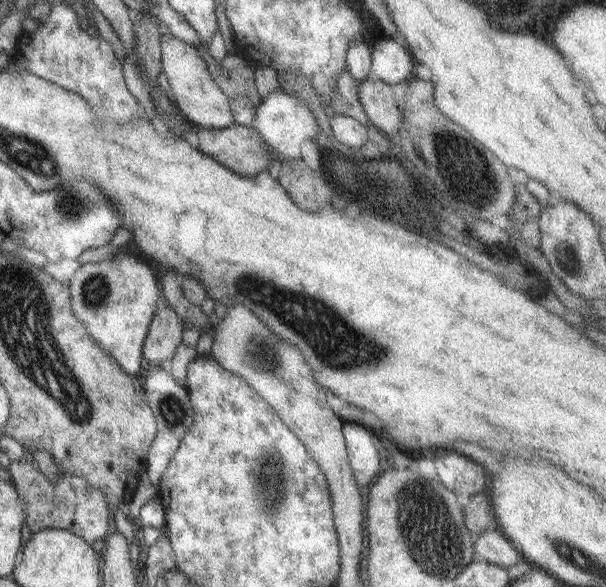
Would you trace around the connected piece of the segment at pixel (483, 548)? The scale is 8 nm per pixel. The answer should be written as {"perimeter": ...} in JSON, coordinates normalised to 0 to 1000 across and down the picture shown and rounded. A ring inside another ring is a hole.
{"perimeter":[[[804,903],[781,911],[779,932],[792,954],[848,971],[865,949],[853,940],[827,903]]]}

